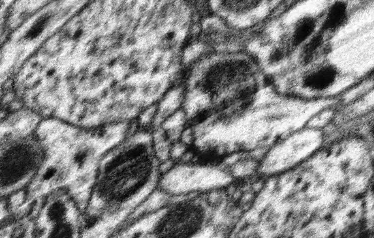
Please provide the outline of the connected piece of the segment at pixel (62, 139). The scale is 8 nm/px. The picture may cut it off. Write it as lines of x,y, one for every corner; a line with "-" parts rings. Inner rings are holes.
45,118
35,134
39,136
47,157
37,171
37,177
29,187
27,195
30,201
48,198
52,193
65,190
77,200
83,218
98,184
100,165
103,158
113,149
119,147
131,135
131,122
119,122
98,128
81,128
58,118

